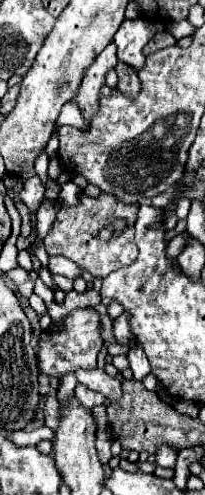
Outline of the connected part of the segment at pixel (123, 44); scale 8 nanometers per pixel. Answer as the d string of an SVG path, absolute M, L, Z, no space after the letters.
M143 17L137 19L125 19L119 27L119 31L113 37L113 43L117 45L117 57L119 61L127 63L135 71L141 71L145 67L145 55L143 47L157 35L157 25L145 21Z

